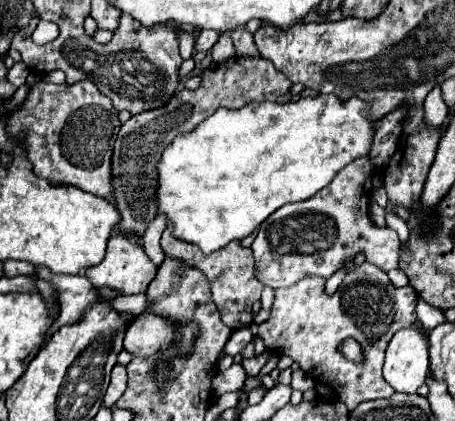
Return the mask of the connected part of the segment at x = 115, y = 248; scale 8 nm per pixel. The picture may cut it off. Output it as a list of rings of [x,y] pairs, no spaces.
[[[110,235],[104,261],[98,263],[96,267],[88,267],[86,277],[94,287],[110,287],[110,289],[114,289],[122,295],[134,295],[134,293],[144,293],[148,289],[148,285],[154,279],[156,271],[158,269],[148,259],[148,255],[144,253],[142,247],[138,247],[130,239],[124,239],[122,235]]]

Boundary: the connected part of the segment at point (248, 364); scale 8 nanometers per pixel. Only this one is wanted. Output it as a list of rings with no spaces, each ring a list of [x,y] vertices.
[[[267,350],[262,355],[253,358],[244,358],[242,365],[246,371],[247,376],[256,377],[258,376],[261,368],[266,364],[270,357],[270,352]]]

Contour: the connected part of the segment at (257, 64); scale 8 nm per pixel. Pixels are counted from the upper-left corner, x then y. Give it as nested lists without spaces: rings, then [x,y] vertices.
[[[232,57],[228,61],[218,63],[214,69],[204,69],[200,73],[202,83],[198,89],[190,91],[184,89],[180,93],[176,93],[164,107],[158,109],[150,109],[150,111],[142,111],[138,115],[132,115],[120,131],[132,131],[126,137],[118,137],[116,149],[114,149],[114,157],[112,157],[112,173],[114,173],[114,199],[116,199],[116,207],[118,213],[122,215],[120,219],[120,227],[126,231],[136,233],[138,237],[142,237],[146,225],[156,217],[156,163],[160,159],[160,151],[180,133],[184,131],[192,131],[198,123],[202,123],[206,117],[210,117],[218,107],[228,107],[228,109],[240,109],[242,105],[250,103],[250,101],[276,101],[276,103],[288,103],[292,99],[290,95],[290,87],[292,81],[288,81],[286,75],[280,75],[280,71],[276,71],[272,67],[272,63],[268,63],[268,59],[264,57]]]

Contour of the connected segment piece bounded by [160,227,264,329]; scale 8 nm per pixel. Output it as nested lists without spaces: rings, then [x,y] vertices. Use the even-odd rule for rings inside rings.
[[[168,227],[162,233],[160,245],[162,245],[162,251],[166,257],[176,259],[188,267],[196,267],[206,275],[206,279],[210,283],[210,291],[212,291],[212,301],[216,303],[224,325],[228,325],[230,329],[240,329],[240,327],[252,325],[254,317],[260,311],[260,293],[262,293],[264,285],[254,275],[254,259],[252,259],[250,247],[244,249],[240,245],[240,241],[236,241],[236,243],[228,243],[228,247],[222,247],[220,251],[216,251],[212,255],[204,255],[196,245],[174,239],[172,227]]]

